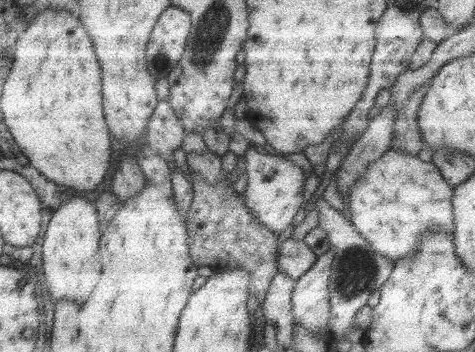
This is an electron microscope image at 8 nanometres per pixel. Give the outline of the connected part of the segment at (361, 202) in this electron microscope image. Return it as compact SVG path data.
M388 148L370 162L354 180L348 195L348 217L354 229L368 242L372 252L390 262L412 254L424 232L453 232L451 192L434 164L421 161L398 148Z

